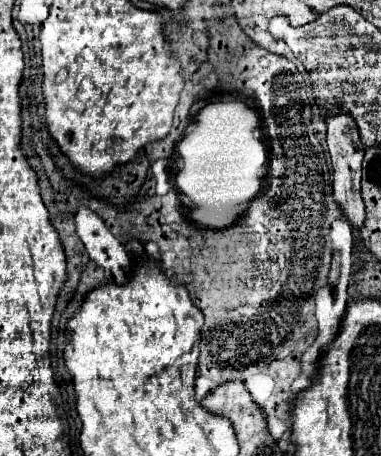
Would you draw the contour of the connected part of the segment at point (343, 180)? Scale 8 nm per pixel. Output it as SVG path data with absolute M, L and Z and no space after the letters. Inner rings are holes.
M336 114L326 118L328 124L328 148L334 168L334 202L338 204L340 212L350 218L350 224L356 230L364 228L364 202L360 198L360 170L362 170L362 158L364 158L364 146L360 144L360 134L356 128L356 122L350 114Z

